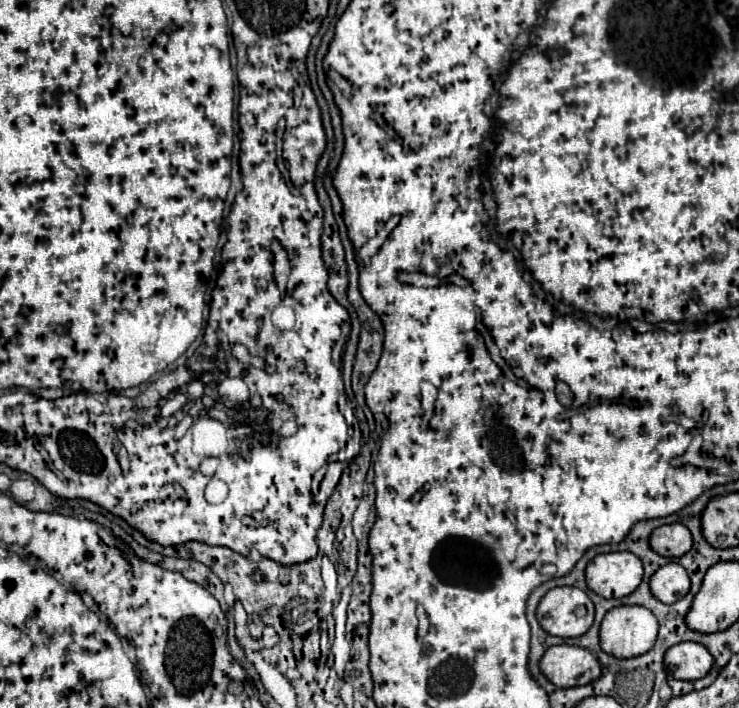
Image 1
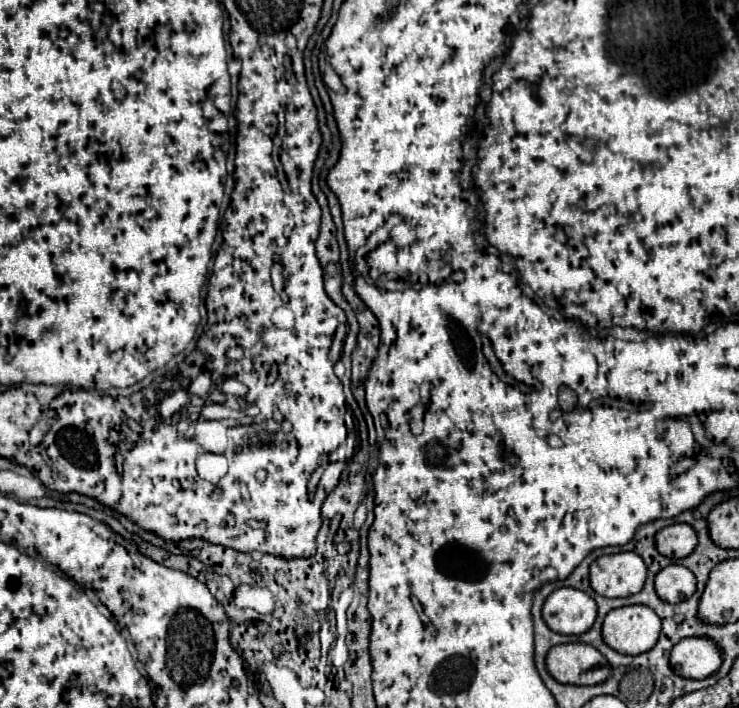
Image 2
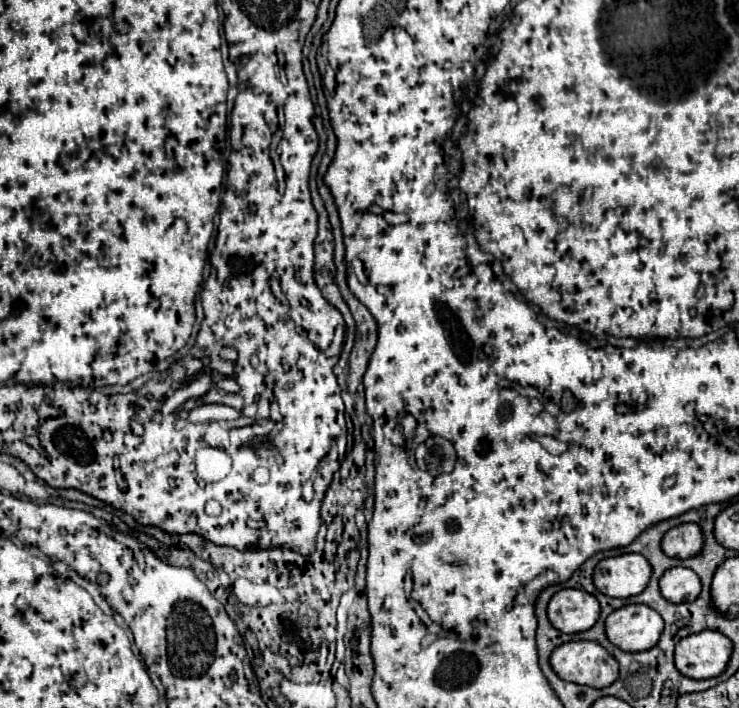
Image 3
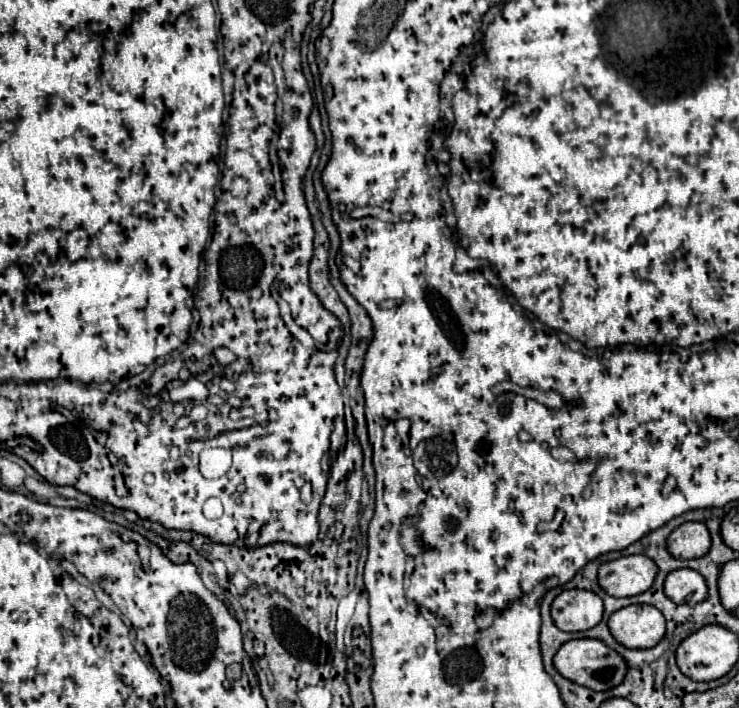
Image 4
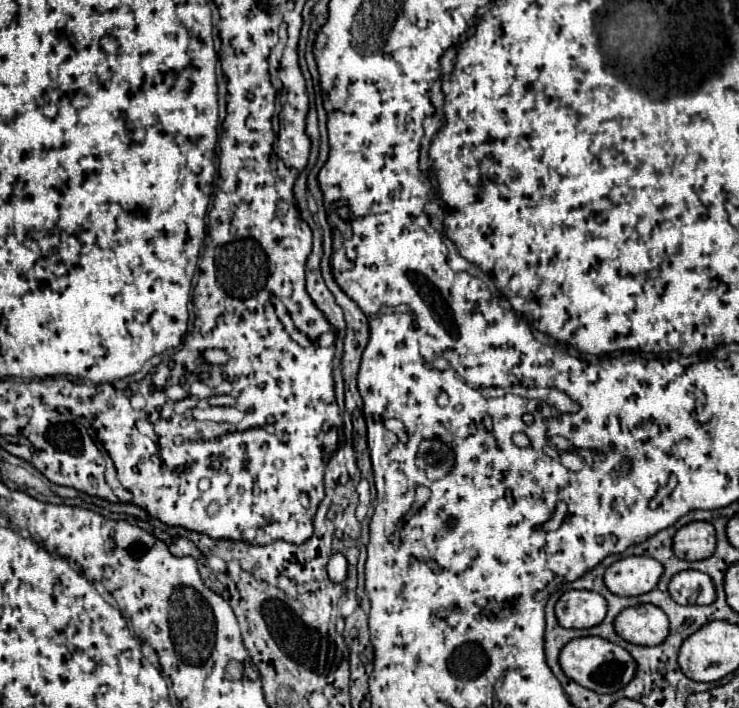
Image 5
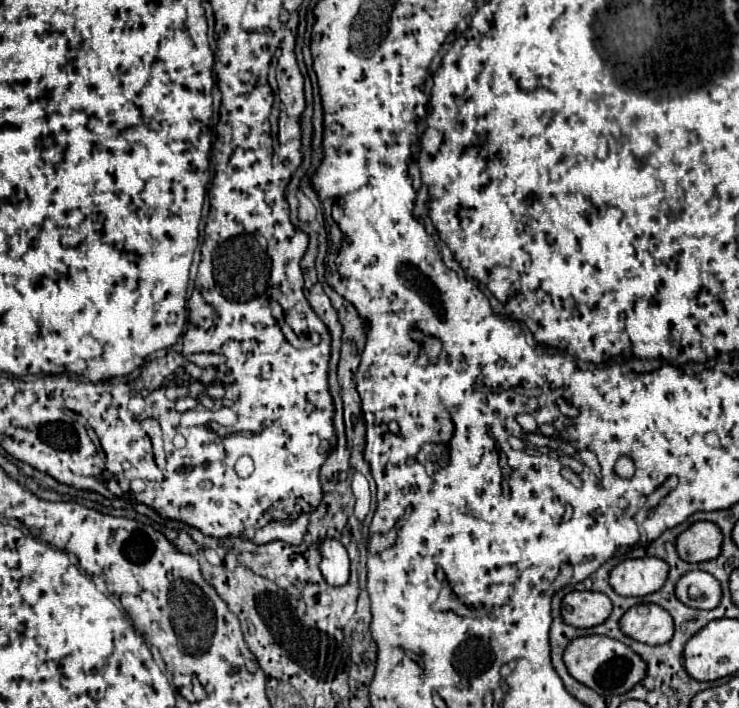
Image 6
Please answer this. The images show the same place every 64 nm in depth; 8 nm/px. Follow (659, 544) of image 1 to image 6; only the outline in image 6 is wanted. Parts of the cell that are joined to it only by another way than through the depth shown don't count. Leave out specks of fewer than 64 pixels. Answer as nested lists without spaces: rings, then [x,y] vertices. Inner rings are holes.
[[[694,522],[676,540],[678,556],[684,562],[706,562],[720,554],[720,528],[712,522]]]

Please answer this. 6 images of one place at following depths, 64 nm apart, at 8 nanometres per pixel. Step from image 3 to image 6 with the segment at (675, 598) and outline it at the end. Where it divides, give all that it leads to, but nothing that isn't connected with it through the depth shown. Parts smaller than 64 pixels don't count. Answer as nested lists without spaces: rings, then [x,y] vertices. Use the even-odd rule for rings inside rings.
[[[690,570],[680,576],[674,588],[676,598],[690,608],[716,608],[720,604],[720,584],[718,580],[702,570]]]

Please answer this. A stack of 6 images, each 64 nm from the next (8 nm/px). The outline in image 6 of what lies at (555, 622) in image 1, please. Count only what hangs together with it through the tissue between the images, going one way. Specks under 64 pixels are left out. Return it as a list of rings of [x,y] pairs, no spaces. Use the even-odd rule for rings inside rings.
[[[568,592],[562,600],[562,620],[574,628],[602,624],[612,612],[612,602],[602,592]]]

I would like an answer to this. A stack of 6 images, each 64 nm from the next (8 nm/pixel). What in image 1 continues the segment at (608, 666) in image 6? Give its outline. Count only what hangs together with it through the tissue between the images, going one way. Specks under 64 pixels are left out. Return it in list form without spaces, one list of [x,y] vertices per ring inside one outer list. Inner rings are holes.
[[[550,646],[540,658],[542,674],[558,688],[584,686],[600,676],[600,662],[578,646]]]

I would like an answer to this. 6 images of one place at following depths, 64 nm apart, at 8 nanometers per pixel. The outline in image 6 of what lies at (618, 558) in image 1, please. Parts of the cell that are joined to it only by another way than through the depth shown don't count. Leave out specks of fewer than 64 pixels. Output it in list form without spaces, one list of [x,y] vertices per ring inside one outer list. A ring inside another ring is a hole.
[[[660,558],[624,560],[612,568],[608,582],[620,596],[648,596],[664,586],[668,564]]]

